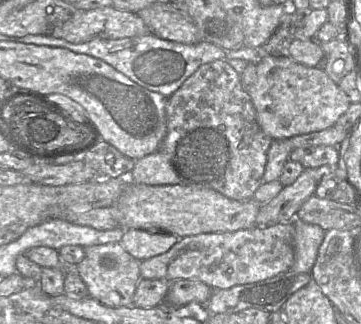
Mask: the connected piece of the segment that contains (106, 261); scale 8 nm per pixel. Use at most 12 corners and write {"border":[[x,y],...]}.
{"border":[[121,243],[90,246],[75,270],[89,296],[135,307],[140,262]]}

